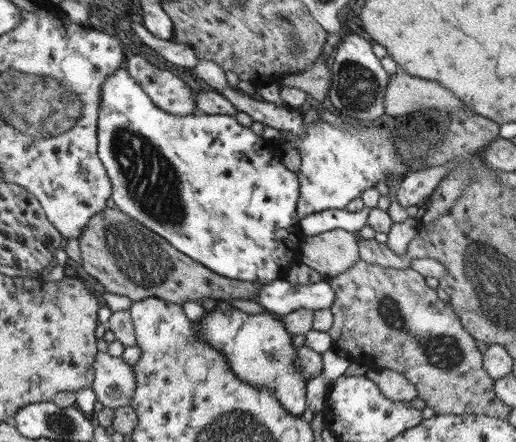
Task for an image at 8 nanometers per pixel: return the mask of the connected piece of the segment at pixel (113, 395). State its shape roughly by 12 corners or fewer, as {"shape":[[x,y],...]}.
{"shape":[[99,351],[91,387],[110,409],[130,405],[133,366]]}

